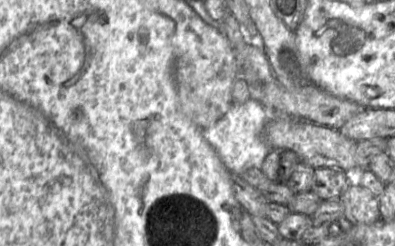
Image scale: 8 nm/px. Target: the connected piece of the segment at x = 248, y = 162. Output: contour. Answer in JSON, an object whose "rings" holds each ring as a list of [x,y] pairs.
{"rings":[[[254,99],[230,109],[212,126],[202,130],[203,136],[215,150],[232,176],[239,176],[251,168],[261,168],[271,148],[265,142],[263,130],[270,115],[262,104]]]}

